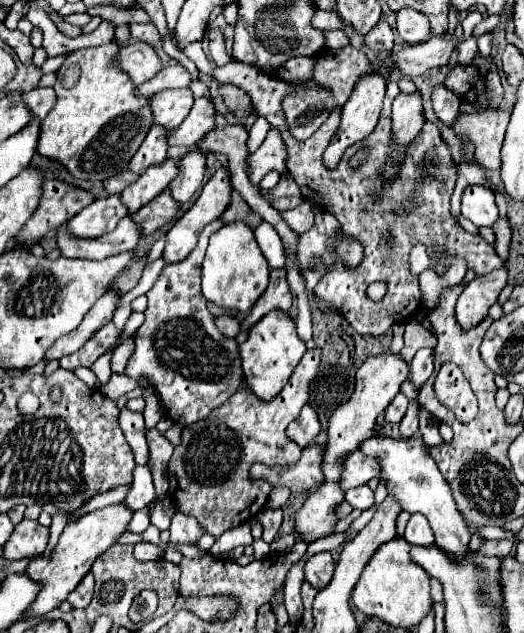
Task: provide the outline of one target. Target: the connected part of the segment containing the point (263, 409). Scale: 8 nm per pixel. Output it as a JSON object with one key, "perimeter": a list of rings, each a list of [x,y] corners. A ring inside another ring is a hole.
{"perimeter":[[[319,347],[309,349],[299,361],[287,385],[271,401],[263,401],[253,391],[249,391],[249,387],[241,387],[237,393],[233,393],[231,399],[227,399],[227,403],[223,403],[217,411],[213,411],[213,415],[209,415],[205,421],[197,421],[189,427],[183,427],[181,443],[175,445],[173,457],[169,459],[169,485],[171,485],[169,493],[173,501],[179,503],[181,513],[193,515],[207,533],[219,537],[223,531],[241,525],[243,521],[265,509],[271,487],[269,483],[261,483],[261,481],[251,483],[249,469],[253,463],[289,465],[299,459],[301,447],[297,447],[297,443],[287,437],[287,427],[291,421],[297,419],[301,409],[307,405],[311,393],[311,381],[317,375],[319,365],[321,365],[321,349]]]}

